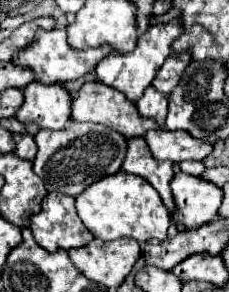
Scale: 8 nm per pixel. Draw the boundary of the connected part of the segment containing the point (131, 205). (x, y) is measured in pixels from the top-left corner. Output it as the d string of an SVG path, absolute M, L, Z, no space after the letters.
M126 171L104 177L104 181L96 181L96 185L84 189L84 193L76 197L76 209L86 229L104 241L114 241L120 237L132 237L140 243L148 239L164 241L170 227L170 215L158 191L142 177Z

